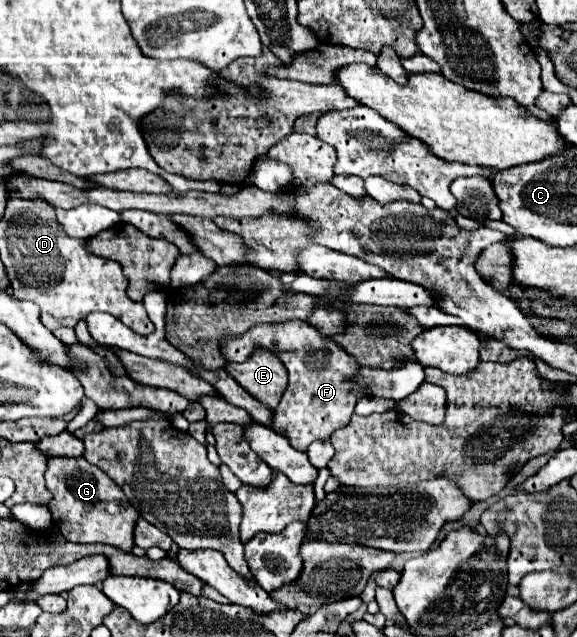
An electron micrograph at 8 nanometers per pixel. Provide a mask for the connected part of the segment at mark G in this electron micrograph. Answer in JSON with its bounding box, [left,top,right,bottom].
[45,457,139,553]

